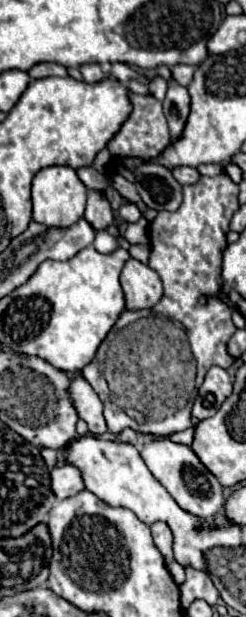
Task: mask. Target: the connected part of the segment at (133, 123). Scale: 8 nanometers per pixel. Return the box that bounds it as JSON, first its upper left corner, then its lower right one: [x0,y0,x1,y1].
[108,92,170,158]

